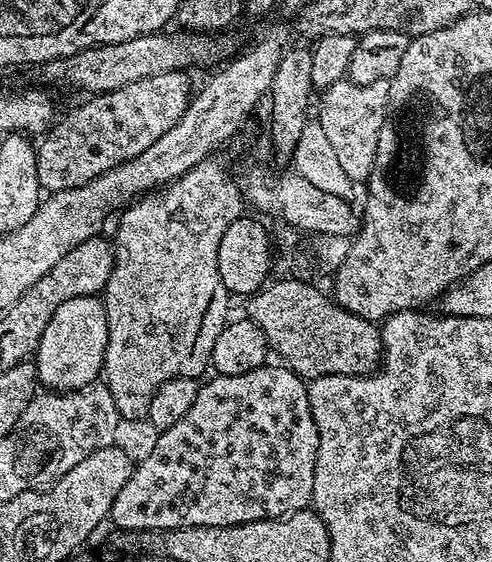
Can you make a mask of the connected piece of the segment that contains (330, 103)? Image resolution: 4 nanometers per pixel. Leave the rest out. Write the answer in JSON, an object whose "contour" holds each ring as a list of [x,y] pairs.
{"contour":[[[343,78],[338,81],[335,85],[331,85],[330,87],[324,88],[322,97],[319,99],[319,107],[321,103],[321,116],[319,116],[319,122],[321,128],[323,129],[323,133],[327,133],[327,141],[331,141],[331,149],[335,149],[335,157],[339,160],[339,166],[343,168],[343,173],[347,173],[347,177],[349,178],[350,184],[357,185],[357,183],[364,184],[371,172],[373,172],[375,166],[375,156],[377,155],[377,146],[379,145],[379,141],[383,138],[383,129],[384,125],[387,122],[387,108],[388,108],[388,99],[389,99],[389,80],[379,80],[375,81],[374,84],[369,85],[359,85],[353,82],[350,82],[348,78]]]}

